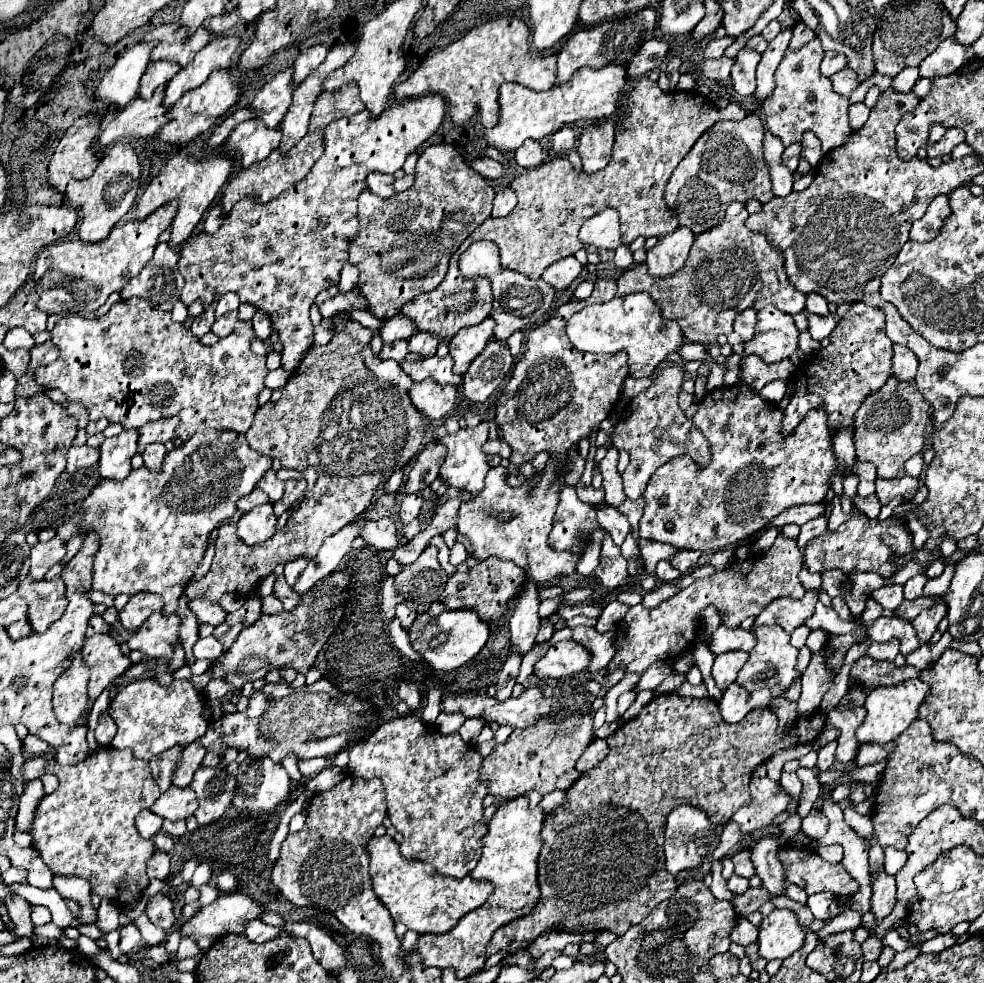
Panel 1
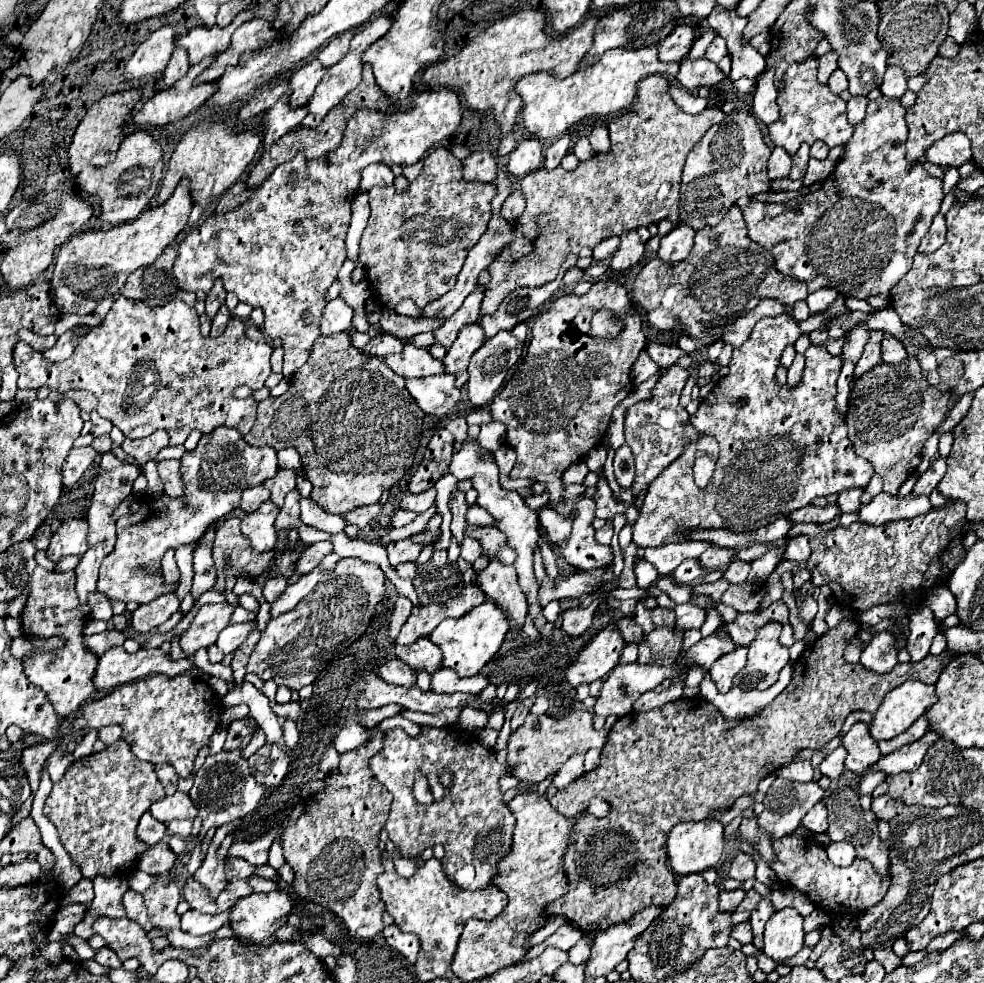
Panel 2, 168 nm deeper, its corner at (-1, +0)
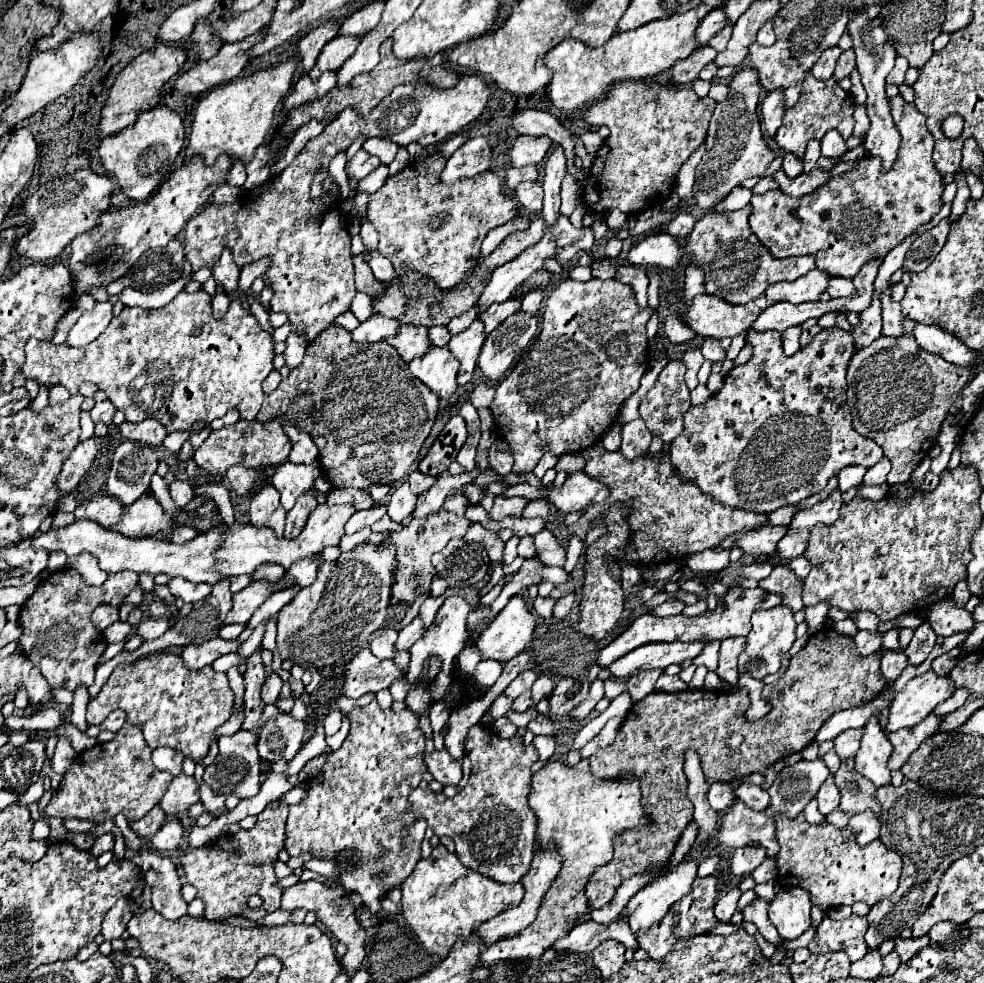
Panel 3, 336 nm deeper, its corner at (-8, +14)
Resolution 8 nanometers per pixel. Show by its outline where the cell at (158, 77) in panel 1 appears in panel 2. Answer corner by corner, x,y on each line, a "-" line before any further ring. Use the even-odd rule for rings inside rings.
181,46
175,48
175,52
169,60
169,66
165,68
165,78
161,82
157,82
157,88
163,90
163,88
173,86
177,80
181,80
189,72
189,68
191,68
191,64
189,64
185,48
181,48

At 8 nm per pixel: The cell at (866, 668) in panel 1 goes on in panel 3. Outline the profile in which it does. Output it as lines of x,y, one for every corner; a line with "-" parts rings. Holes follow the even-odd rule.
822,628
816,634
812,634
812,638
808,640
808,644
790,660
790,666
786,668
784,676
778,680
778,692
772,694
770,690
764,690
762,696
764,700
772,706
772,710
762,716
760,720
748,722
746,720
746,710
750,706
750,696
746,688
740,690
684,690
684,692
652,692
648,694
644,700
636,702
626,720
622,722
616,740
598,750
594,756
590,756
590,772
596,778
606,778
606,780
618,780
624,776
636,776
636,780
640,782
640,790
642,790
642,806
644,812
648,816
648,826
642,828
626,828
620,834
614,836
614,858
604,864
598,866
596,872
592,874
592,878
588,878
586,884
586,896
590,902
590,908
602,908
608,906
616,894
616,888
632,878
632,876
640,876
640,874
652,874
652,876
662,876
670,870
670,856
684,832
684,828
690,824
692,820
692,802
688,798
688,778
684,774
684,758
686,758
686,750
694,750
700,754
700,762
702,762
702,770
706,772
706,780
708,784
714,782
736,782
742,780
748,774
760,772
764,774
770,764
776,764
778,760
804,750
810,742
814,742
816,732
820,730
820,726
834,714
840,710
848,710
848,708
856,708
866,704
868,700
872,700
882,688
886,686
886,680
880,672
880,658
874,654
870,656
860,656
856,652
854,640
850,636
842,636
838,634
834,628
-
732,734
742,734
744,742
738,748
730,748
726,744
726,740

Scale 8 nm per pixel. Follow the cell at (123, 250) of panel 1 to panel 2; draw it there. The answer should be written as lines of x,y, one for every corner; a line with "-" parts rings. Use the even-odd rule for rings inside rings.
181,180
171,198
159,206
145,210
137,220
111,226
107,230
87,230
73,236
65,248
55,254
55,270
51,278
51,298
59,312
91,314
97,304
121,290
127,276
141,268
151,266
161,252
171,246
181,230
185,230
193,208
189,180

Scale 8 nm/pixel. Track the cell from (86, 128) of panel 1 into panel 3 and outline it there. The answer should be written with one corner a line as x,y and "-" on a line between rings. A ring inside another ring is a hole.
156,46
148,52
142,52
140,56
136,56
116,78
116,82
112,84
112,88
108,90
108,98
100,110
100,122
98,122
98,138
106,138
106,136
116,136
120,134
126,126
130,126
136,116
144,110
156,108
160,104
160,92
166,80
170,80
184,64
186,54
180,48
174,46

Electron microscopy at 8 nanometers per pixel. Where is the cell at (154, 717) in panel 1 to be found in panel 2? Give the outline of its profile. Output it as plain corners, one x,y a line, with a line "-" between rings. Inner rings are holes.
155,674
123,684
105,694
103,698
85,704
83,712
71,722
65,736
87,734
89,730
119,724
123,728
123,740
129,742
133,754
139,760
151,764
171,764
175,766
179,778
187,778
193,770
193,760
197,752
219,730
221,706
221,700
215,696
215,692
205,680
185,674
175,678

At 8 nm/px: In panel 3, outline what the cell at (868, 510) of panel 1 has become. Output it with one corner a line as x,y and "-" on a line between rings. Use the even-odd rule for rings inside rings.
846,466
840,476
838,476
838,482
840,482
840,492
846,494
850,488
856,488
862,484
862,478
866,474
866,468
864,466

